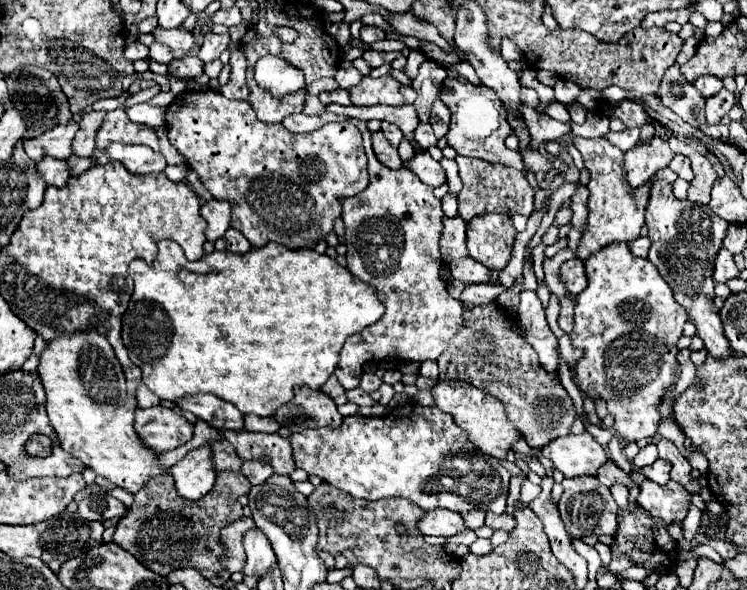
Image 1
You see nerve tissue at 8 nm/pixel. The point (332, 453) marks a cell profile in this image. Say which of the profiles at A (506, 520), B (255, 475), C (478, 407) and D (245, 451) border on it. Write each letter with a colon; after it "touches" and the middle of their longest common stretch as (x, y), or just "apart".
A: touches (495, 512)
B: apart
C: touches (465, 433)
D: touches (291, 453)

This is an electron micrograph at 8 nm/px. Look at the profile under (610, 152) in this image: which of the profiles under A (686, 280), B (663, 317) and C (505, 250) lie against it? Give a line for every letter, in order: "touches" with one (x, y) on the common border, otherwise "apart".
A: touches (661, 180)
B: touches (606, 245)
C: apart

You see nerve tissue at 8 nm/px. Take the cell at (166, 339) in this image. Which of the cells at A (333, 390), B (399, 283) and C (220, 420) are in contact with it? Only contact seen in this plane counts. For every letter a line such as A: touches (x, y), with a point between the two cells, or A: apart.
A: touches (326, 381)
B: touches (368, 325)
C: touches (217, 397)

